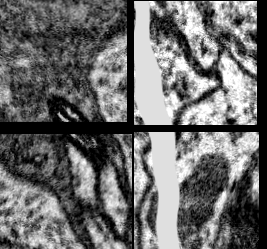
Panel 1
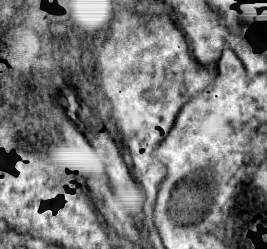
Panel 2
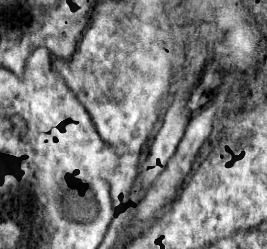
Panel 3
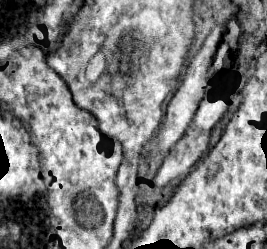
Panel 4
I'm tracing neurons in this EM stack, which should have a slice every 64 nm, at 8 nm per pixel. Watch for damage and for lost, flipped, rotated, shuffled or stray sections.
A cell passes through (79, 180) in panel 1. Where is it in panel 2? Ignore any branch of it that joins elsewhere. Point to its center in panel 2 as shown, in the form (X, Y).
(77, 141)

